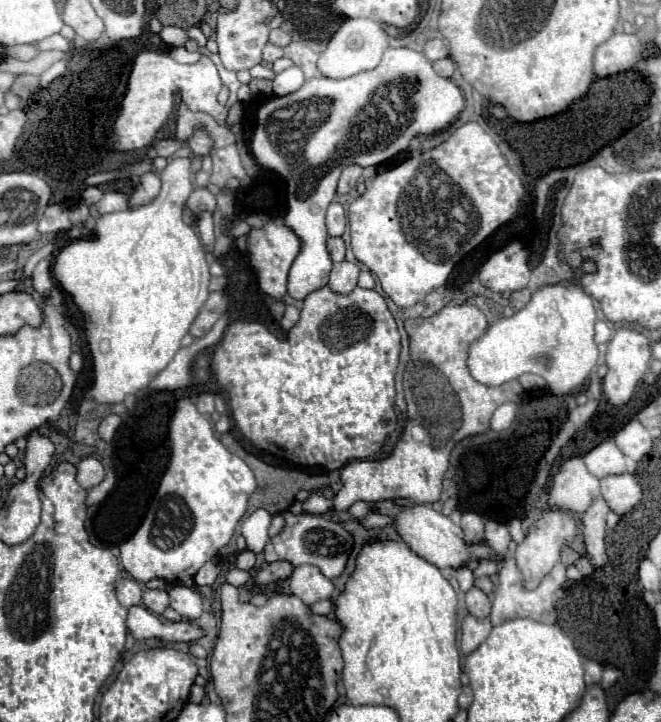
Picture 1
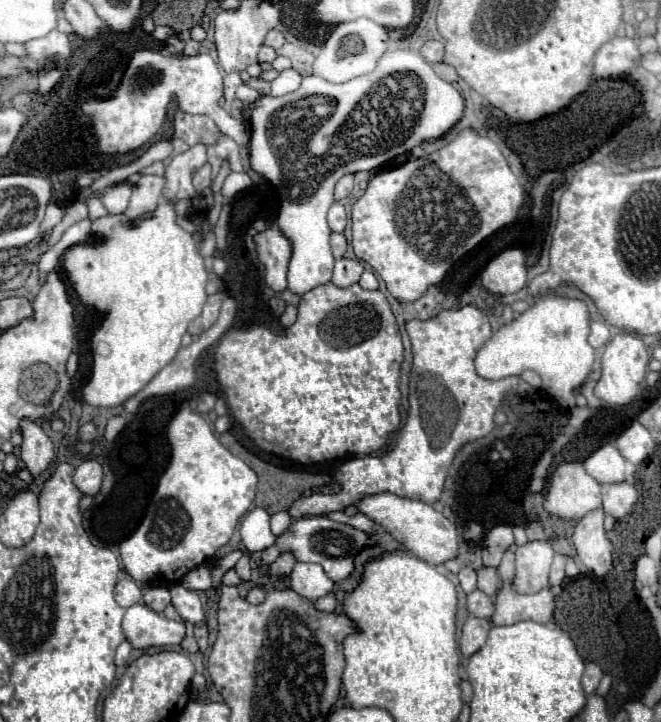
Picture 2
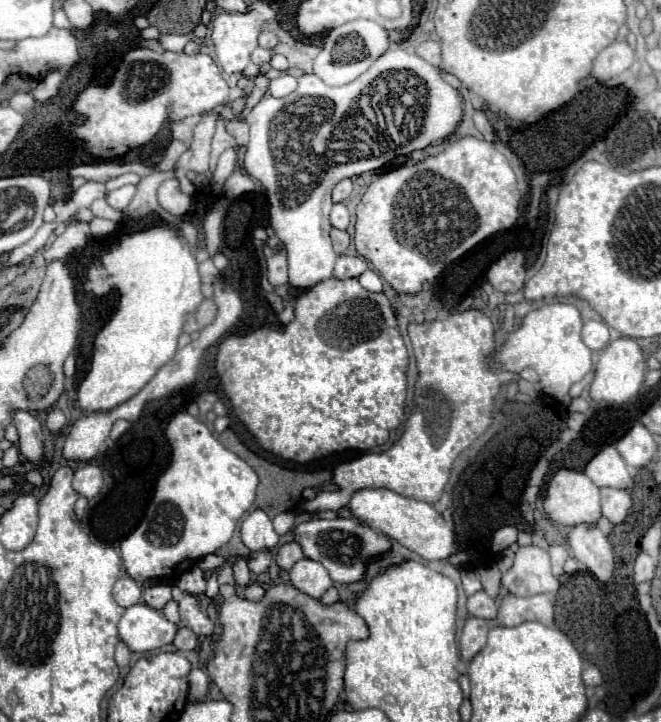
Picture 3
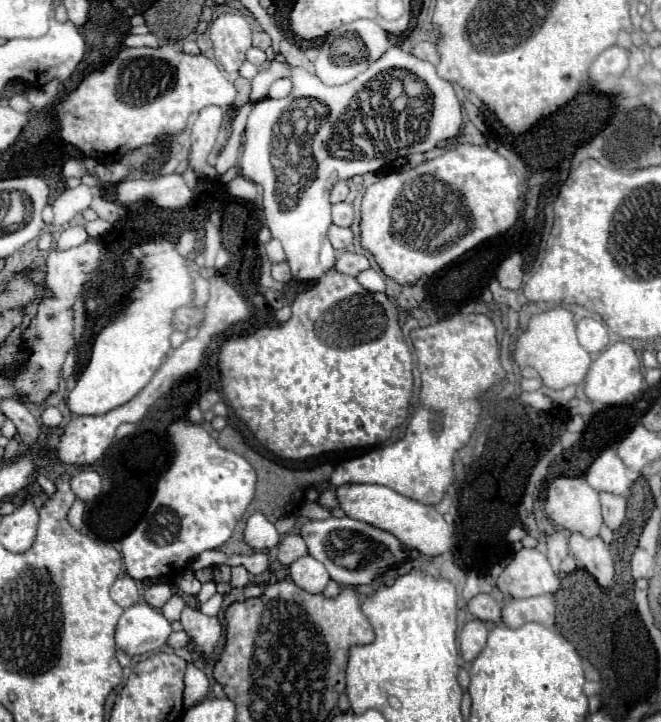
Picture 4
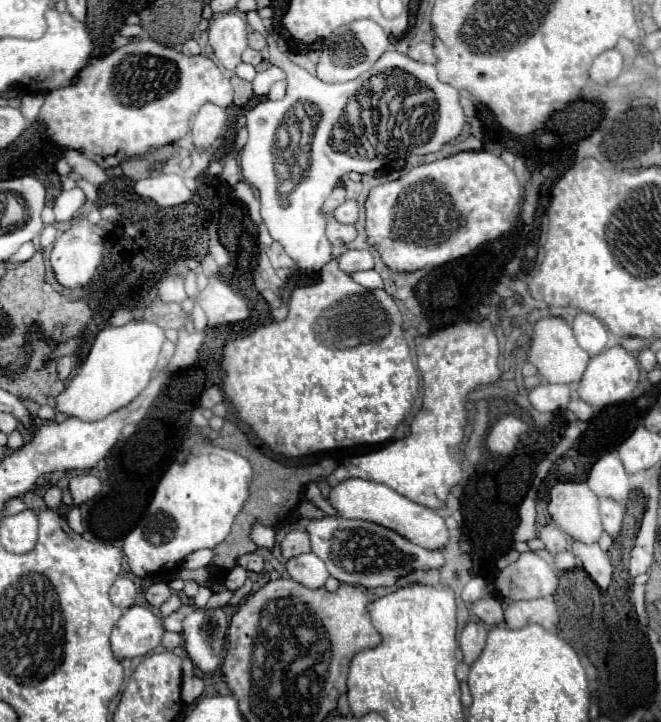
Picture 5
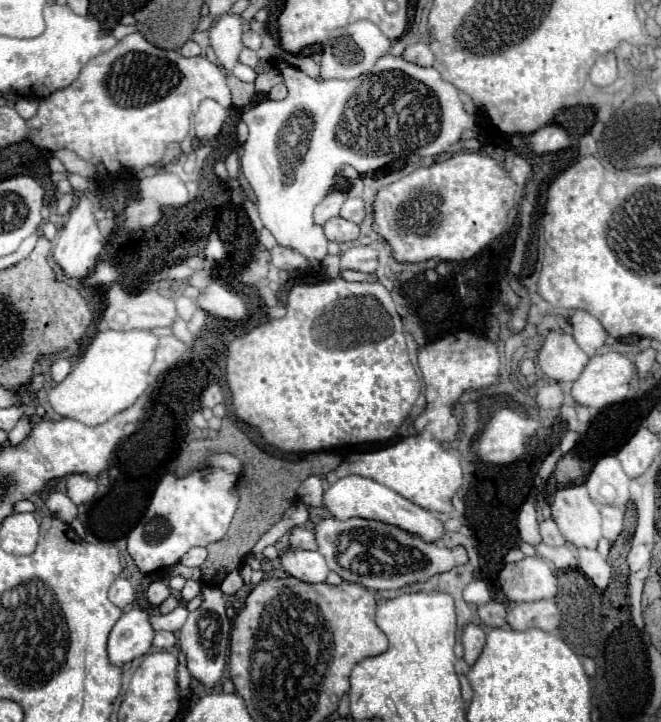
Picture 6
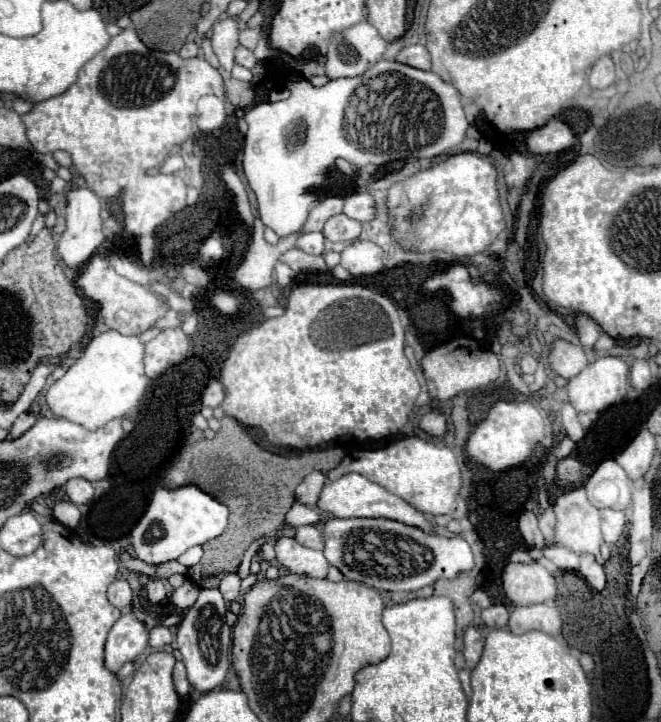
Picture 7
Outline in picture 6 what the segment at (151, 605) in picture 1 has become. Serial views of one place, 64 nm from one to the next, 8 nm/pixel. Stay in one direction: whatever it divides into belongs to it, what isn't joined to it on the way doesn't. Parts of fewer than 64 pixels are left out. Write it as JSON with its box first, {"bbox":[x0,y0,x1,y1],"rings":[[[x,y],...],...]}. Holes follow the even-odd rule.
{"bbox":[146,580,170,606],"rings":[[[156,580],[156,582],[152,582],[152,584],[148,586],[146,596],[148,596],[148,602],[150,602],[152,606],[160,606],[160,604],[170,596],[170,588],[166,586],[166,582]]]}

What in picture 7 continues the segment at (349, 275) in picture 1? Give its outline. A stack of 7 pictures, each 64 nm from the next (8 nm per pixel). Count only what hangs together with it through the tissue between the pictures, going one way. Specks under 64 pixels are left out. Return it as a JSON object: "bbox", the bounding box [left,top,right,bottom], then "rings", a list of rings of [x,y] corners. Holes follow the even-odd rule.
{"bbox":[340,242,382,276],"rings":[[[352,242],[340,256],[340,264],[354,276],[370,276],[382,270],[382,248],[374,242]]]}

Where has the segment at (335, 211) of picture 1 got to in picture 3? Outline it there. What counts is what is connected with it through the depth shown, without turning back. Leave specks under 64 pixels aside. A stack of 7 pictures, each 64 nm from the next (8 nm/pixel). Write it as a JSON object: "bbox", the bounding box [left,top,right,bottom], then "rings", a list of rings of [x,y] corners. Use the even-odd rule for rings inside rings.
{"bbox":[330,204,350,230],"rings":[[[334,204],[332,212],[330,212],[330,222],[334,228],[338,230],[346,230],[348,228],[348,222],[350,222],[350,214],[348,214],[348,208],[344,204]]]}

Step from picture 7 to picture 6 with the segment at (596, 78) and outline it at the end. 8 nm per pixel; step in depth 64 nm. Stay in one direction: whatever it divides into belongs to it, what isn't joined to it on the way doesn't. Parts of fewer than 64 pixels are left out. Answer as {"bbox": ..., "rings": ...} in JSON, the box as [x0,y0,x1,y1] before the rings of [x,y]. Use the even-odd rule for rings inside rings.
{"bbox":[590,52,618,86],"rings":[[[608,52],[594,62],[594,66],[590,70],[590,80],[596,86],[608,86],[616,78],[618,78],[618,60],[612,52]]]}

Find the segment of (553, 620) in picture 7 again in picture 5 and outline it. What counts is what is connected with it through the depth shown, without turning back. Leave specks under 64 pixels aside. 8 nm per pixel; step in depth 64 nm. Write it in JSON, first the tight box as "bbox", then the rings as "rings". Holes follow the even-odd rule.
{"bbox":[504,598,558,630],"rings":[[[552,598],[510,602],[504,610],[504,620],[510,628],[522,628],[526,624],[540,624],[552,630],[558,622],[558,610]]]}

